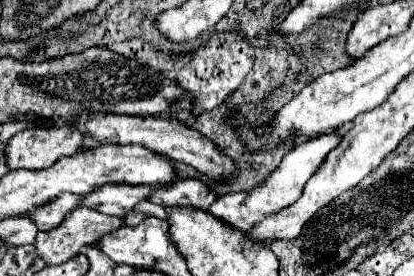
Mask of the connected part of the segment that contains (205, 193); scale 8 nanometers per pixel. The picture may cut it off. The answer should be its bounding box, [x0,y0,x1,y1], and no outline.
[149,179,215,207]

